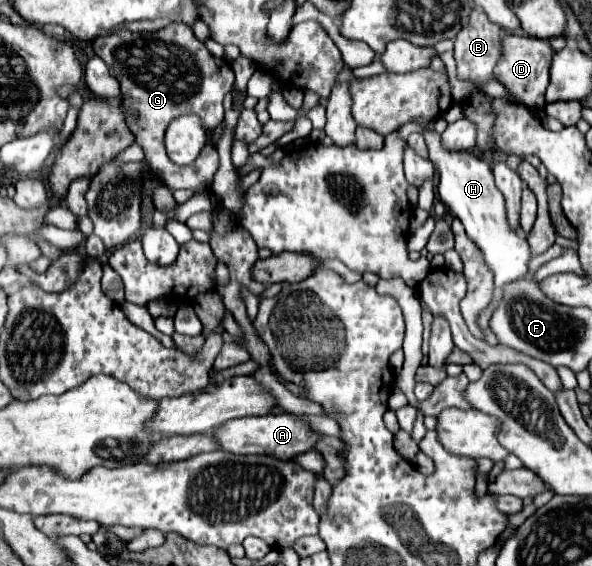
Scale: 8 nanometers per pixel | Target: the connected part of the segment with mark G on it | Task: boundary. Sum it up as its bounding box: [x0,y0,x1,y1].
[94,23,234,193]

